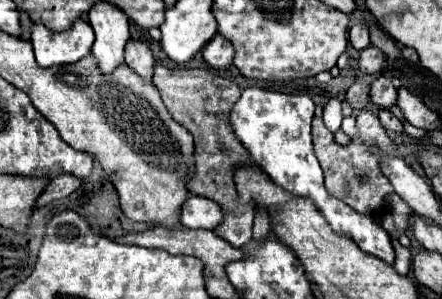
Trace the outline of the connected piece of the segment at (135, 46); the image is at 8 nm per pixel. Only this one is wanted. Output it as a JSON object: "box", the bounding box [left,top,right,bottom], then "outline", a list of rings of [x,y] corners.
{"box":[125,40,155,82],"outline":[[[129,40],[129,42],[127,42],[127,48],[125,48],[125,64],[127,64],[135,74],[139,74],[145,82],[151,82],[151,80],[153,80],[155,60],[153,60],[153,54],[151,54],[147,42]]]}

